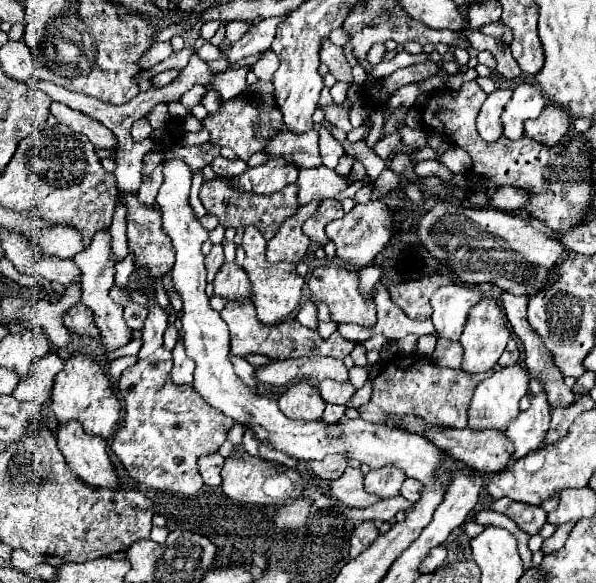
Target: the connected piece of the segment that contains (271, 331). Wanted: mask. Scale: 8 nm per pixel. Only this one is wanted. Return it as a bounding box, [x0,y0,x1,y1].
[221,300,357,358]

